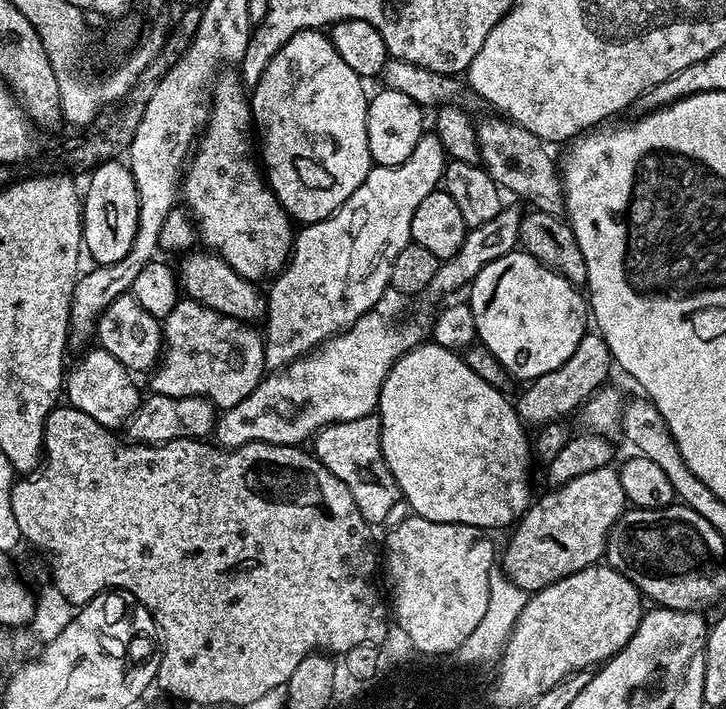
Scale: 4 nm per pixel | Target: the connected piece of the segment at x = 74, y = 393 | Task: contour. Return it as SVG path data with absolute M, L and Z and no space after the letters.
M93 346L76 364L76 369L66 376L66 400L71 407L82 410L82 414L90 414L94 422L109 430L123 429L131 420L142 403L140 388L135 384L133 373L129 372L114 354L105 348Z

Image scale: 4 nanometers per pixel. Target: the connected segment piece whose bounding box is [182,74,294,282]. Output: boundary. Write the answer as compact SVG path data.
M239 75L216 77L208 123L182 177L182 200L192 213L203 247L221 256L242 278L268 282L288 265L294 221L272 193L258 163L250 96Z

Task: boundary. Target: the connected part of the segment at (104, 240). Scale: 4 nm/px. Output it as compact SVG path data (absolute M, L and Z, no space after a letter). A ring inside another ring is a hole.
M115 158L97 165L87 178L88 192L86 188L82 196L83 251L92 255L91 263L96 266L122 262L130 246L134 246L138 230L138 186L134 174L127 163Z

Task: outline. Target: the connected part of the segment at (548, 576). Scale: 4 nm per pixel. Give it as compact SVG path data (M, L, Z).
M615 467L578 474L560 488L552 488L537 499L511 529L502 571L523 592L542 590L578 570L597 563L605 555L612 529L626 511L628 499Z

